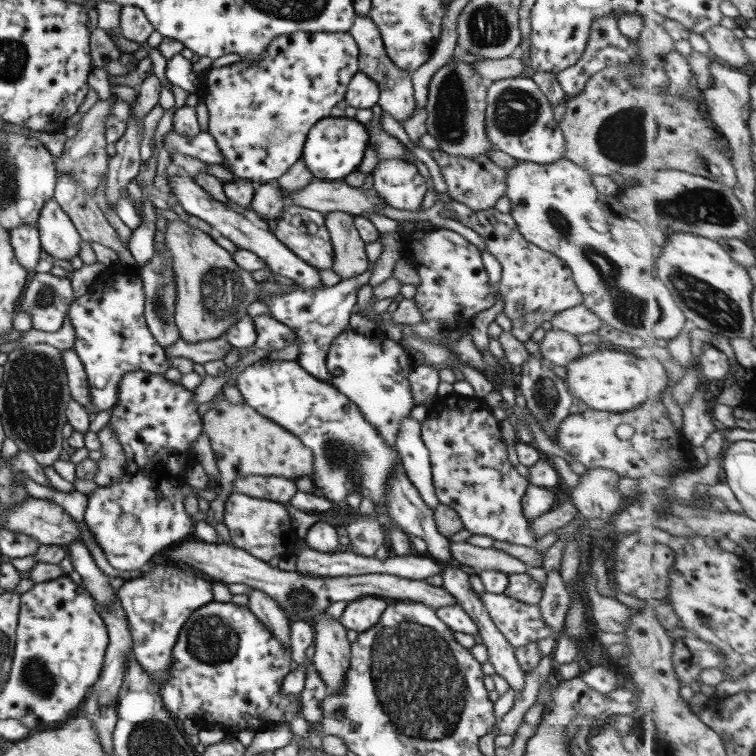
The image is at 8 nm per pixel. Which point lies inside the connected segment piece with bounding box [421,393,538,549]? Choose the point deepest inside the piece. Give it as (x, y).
(471, 472)

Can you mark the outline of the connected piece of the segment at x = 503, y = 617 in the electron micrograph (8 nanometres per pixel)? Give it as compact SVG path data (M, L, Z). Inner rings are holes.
M486 591L479 596L496 628L513 647L556 636L542 619L537 604L524 603L504 593Z

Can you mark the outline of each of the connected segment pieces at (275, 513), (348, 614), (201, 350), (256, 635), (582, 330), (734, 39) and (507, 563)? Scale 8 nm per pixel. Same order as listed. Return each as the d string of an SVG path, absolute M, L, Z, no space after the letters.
M232 492L225 502L223 516L224 524L230 531L231 544L264 562L274 556L290 556L296 550L299 539L293 532L294 520L283 503Z
M362 597L346 605L341 616L341 623L347 630L364 632L378 623L378 619L387 606L388 602L382 597Z
M226 336L204 340L196 344L188 343L180 337L180 340L174 342L174 345L165 348L165 354L167 358L170 358L170 356L184 356L193 360L193 362L204 364L208 361L223 359L232 347L234 346L229 340L226 340Z
M214 601L195 610L180 629L178 640L172 649L172 663L168 667L167 680L159 684L153 676L148 676L162 694L164 708L175 718L183 721L200 716L208 722L222 724L226 734L236 735L242 730L259 732L282 723L290 724L302 708L300 695L284 695L280 690L284 677L292 671L291 656L291 648L284 648L282 642L278 642L278 638L268 630L268 626L264 626L247 606L238 606L232 601Z
M580 304L554 314L549 320L554 329L578 336L578 334L597 333L604 324L586 305Z
M722 25L714 26L704 33L712 44L712 56L721 64L726 64L738 69L750 69L753 65L746 53L744 40L734 34L734 29Z
M450 542L449 552L457 565L464 569L480 572L483 570L496 570L507 575L526 573L527 564L510 554L493 548L479 548L468 542Z

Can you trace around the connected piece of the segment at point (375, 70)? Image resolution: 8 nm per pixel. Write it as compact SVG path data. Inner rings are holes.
M355 14L350 35L354 37L359 49L359 72L364 73L378 84L380 91L379 105L383 110L389 112L398 122L405 122L412 116L416 107L414 98L414 87L411 74L401 70L387 56L381 32L369 16Z

